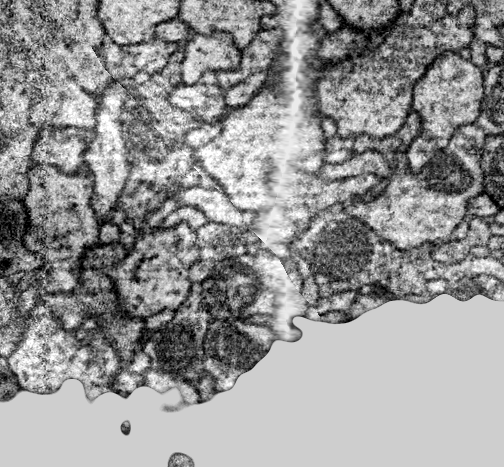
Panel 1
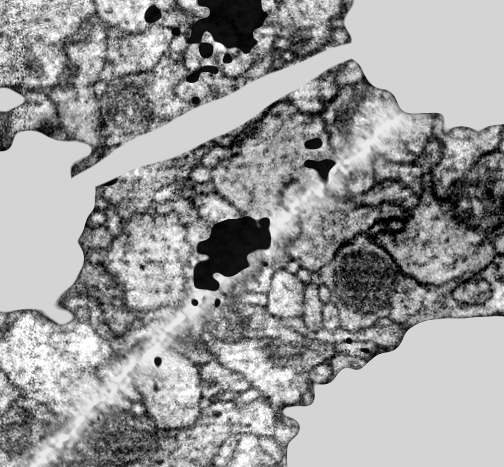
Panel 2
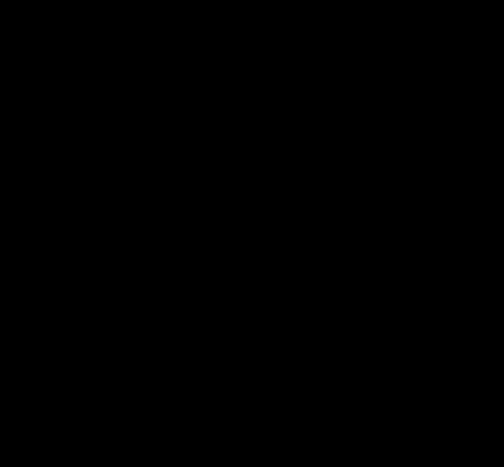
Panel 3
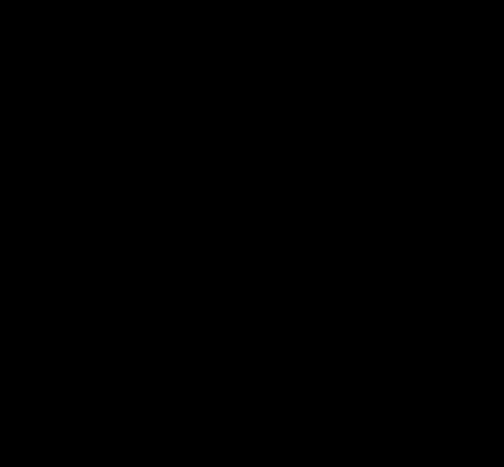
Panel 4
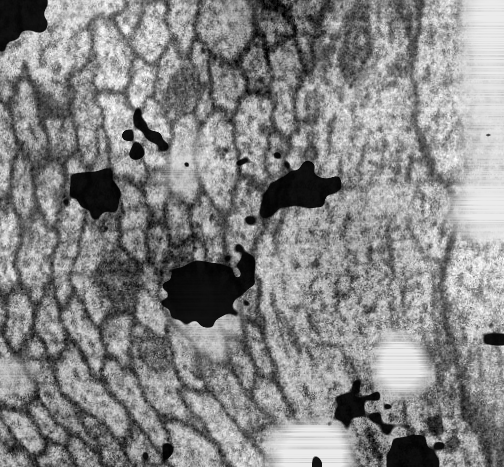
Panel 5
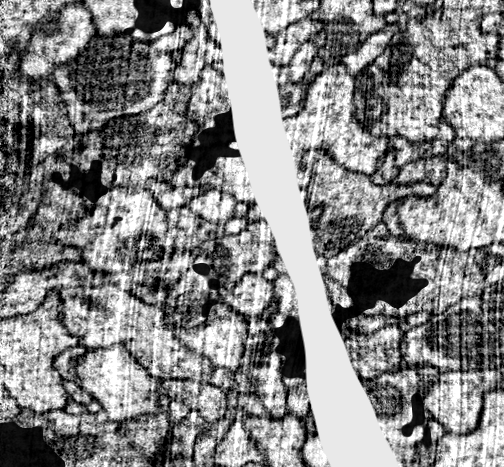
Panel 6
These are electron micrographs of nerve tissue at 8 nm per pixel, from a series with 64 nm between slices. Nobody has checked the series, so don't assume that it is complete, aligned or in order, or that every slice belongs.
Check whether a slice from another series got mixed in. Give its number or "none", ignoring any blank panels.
5

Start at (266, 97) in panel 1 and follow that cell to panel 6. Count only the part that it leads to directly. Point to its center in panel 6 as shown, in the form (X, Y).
(328, 119)

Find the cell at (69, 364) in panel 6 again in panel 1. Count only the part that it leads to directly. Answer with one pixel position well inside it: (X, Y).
(130, 379)

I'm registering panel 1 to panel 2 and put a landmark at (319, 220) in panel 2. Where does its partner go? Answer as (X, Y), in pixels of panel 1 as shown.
(298, 192)

